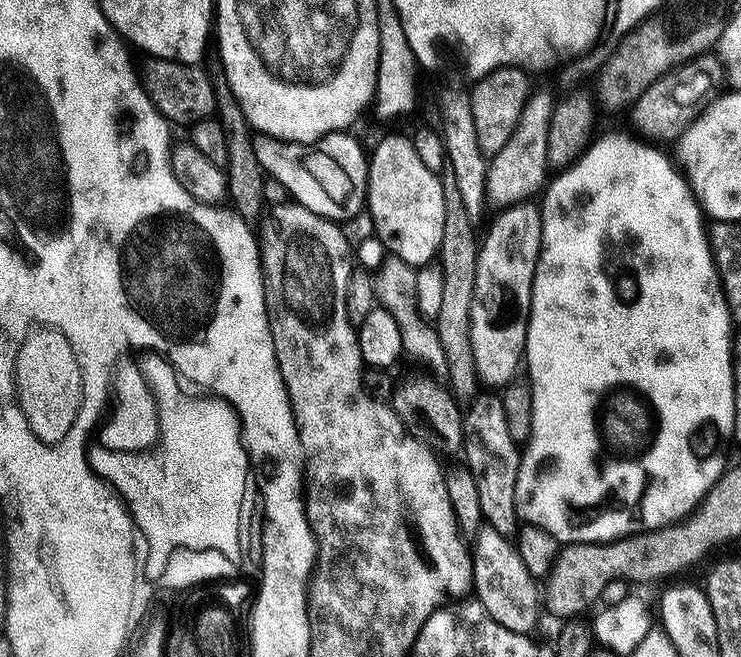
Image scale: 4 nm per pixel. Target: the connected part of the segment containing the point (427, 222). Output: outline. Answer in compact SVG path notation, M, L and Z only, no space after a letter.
M384 136L376 144L376 149L371 149L370 159L368 162L368 191L366 193L366 212L372 215L372 224L376 227L375 235L383 244L389 253L392 252L400 260L405 260L408 264L416 264L415 266L428 266L437 259L438 251L445 243L443 238L443 223L446 222L446 210L449 205L444 201L444 184L435 176L433 169L426 162L422 162L422 158L418 154L418 150L412 145L411 139L404 136Z

